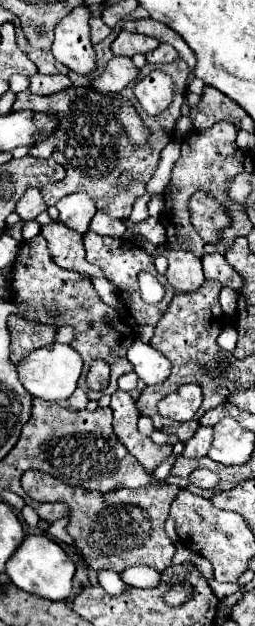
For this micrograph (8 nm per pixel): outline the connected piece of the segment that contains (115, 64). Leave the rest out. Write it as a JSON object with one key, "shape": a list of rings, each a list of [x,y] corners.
{"shape":[[[115,56],[113,60],[109,60],[105,72],[93,78],[93,88],[101,92],[121,92],[137,76],[139,76],[139,68],[131,62],[131,58]]]}

